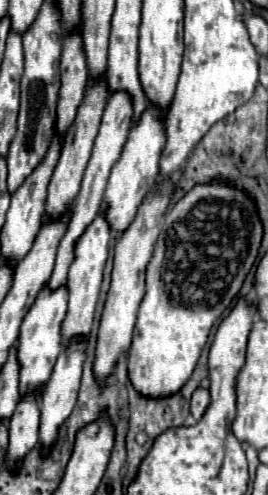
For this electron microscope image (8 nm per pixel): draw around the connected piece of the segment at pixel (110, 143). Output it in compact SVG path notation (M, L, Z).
M114 92L108 98L108 106L104 108L102 114L102 124L100 124L100 132L94 140L94 150L90 156L90 162L86 166L84 172L84 180L82 180L82 188L74 200L72 206L72 214L70 214L70 222L66 228L64 238L60 240L58 246L58 254L56 254L56 266L52 272L52 278L48 282L50 290L58 290L60 286L66 284L66 276L68 276L68 266L72 266L72 258L74 258L74 248L76 248L76 238L80 238L80 234L84 234L84 230L92 224L92 218L96 218L96 214L102 210L102 198L104 198L104 190L108 184L108 174L112 172L112 166L116 164L116 158L120 158L120 150L124 148L124 142L128 140L128 130L132 126L132 102L130 96L126 92Z

